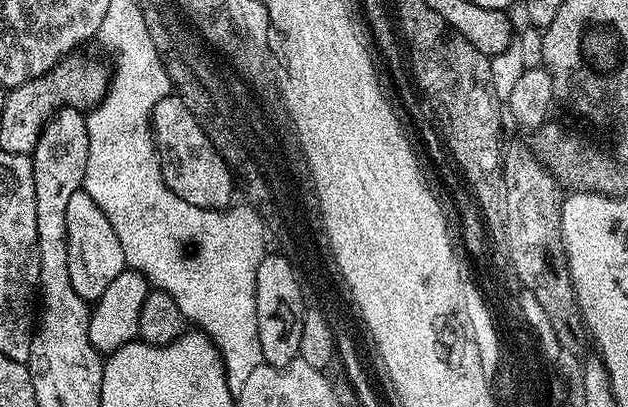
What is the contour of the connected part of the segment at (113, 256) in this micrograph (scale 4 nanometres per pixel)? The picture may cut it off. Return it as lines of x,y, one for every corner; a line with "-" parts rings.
79,191
71,194
67,202
67,262
69,263
69,273
71,282
75,286
78,294
86,302
95,302
119,278
121,272
126,271
127,265
123,246
103,210
91,198
91,194

